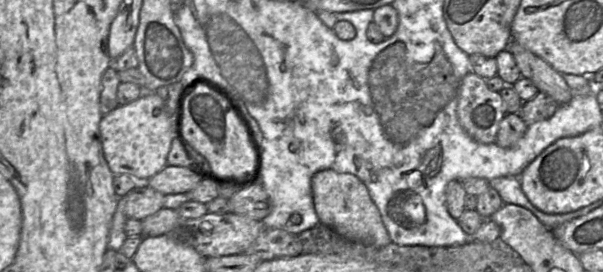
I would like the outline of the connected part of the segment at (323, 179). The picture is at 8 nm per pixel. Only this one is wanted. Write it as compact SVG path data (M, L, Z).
M331 169L321 170L312 176L311 188L320 223L329 226L344 239L365 246L382 248L392 243L367 187L356 176Z

